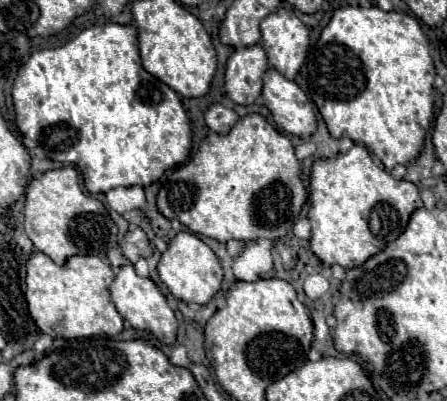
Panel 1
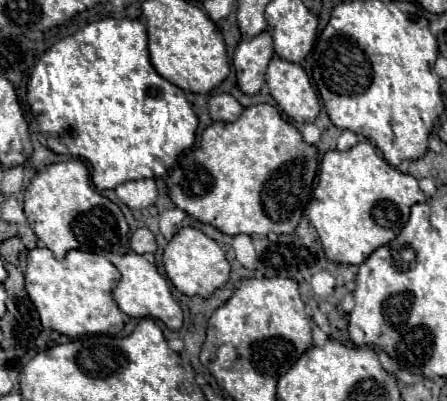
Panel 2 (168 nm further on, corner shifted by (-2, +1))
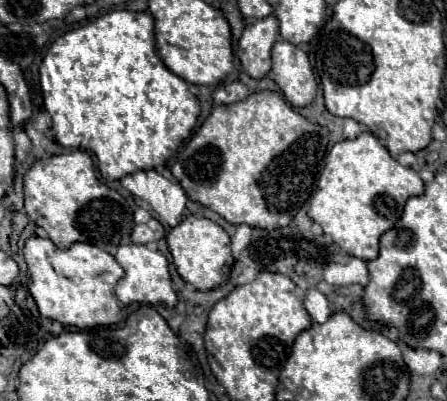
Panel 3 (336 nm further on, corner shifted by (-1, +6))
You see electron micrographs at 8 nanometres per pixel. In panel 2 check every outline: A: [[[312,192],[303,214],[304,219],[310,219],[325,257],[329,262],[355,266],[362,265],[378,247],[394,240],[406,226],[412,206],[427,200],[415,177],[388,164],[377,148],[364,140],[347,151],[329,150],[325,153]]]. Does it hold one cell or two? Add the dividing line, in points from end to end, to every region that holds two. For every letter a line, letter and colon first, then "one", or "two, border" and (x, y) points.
A: one

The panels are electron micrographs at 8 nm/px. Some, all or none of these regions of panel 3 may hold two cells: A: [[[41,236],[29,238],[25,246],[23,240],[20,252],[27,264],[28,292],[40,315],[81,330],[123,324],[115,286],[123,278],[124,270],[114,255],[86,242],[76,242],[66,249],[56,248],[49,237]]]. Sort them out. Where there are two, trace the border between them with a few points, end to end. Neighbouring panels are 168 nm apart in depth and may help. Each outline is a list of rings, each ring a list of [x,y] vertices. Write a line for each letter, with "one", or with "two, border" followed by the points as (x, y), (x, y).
A: one

